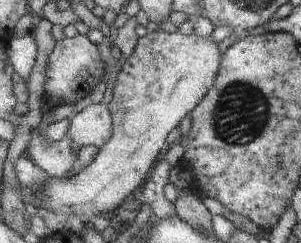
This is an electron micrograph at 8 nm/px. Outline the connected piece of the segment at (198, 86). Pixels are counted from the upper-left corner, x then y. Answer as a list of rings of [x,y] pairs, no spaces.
[[[160,29],[139,38],[137,47],[121,67],[114,84],[113,99],[108,105],[112,118],[112,133],[109,141],[101,147],[93,163],[75,176],[49,179],[49,185],[47,183],[41,185],[39,191],[31,191],[29,187],[17,185],[22,201],[31,203],[39,210],[51,211],[60,218],[77,215],[81,217],[82,222],[91,222],[97,215],[115,211],[126,199],[131,198],[134,192],[141,189],[145,179],[149,178],[147,173],[157,161],[171,131],[179,127],[186,116],[190,116],[191,111],[213,87],[219,72],[221,57],[219,43],[215,42],[211,35],[200,37],[196,34],[183,35],[180,32],[171,34]]]

